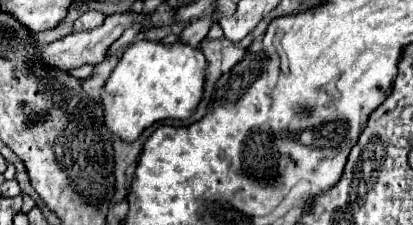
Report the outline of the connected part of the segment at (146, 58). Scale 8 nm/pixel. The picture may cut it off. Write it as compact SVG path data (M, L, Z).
M158 40L130 44L102 90L102 106L110 132L118 134L124 142L134 142L158 120L190 118L202 100L204 76L206 58L200 48L182 42L162 44Z

